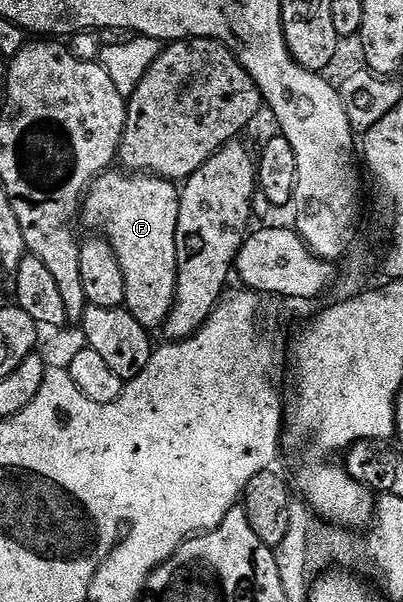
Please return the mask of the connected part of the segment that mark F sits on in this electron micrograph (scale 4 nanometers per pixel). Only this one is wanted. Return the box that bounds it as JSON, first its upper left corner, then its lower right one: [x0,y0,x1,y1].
[82,170,180,329]

